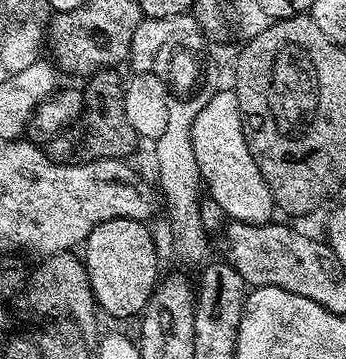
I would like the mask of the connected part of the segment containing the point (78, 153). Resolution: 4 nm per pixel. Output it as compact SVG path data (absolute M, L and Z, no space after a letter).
M99 69L84 82L85 108L83 119L48 142L49 158L64 165L82 165L84 161L98 161L108 157L128 158L139 143L139 136L128 123L124 111L125 85L113 69Z

